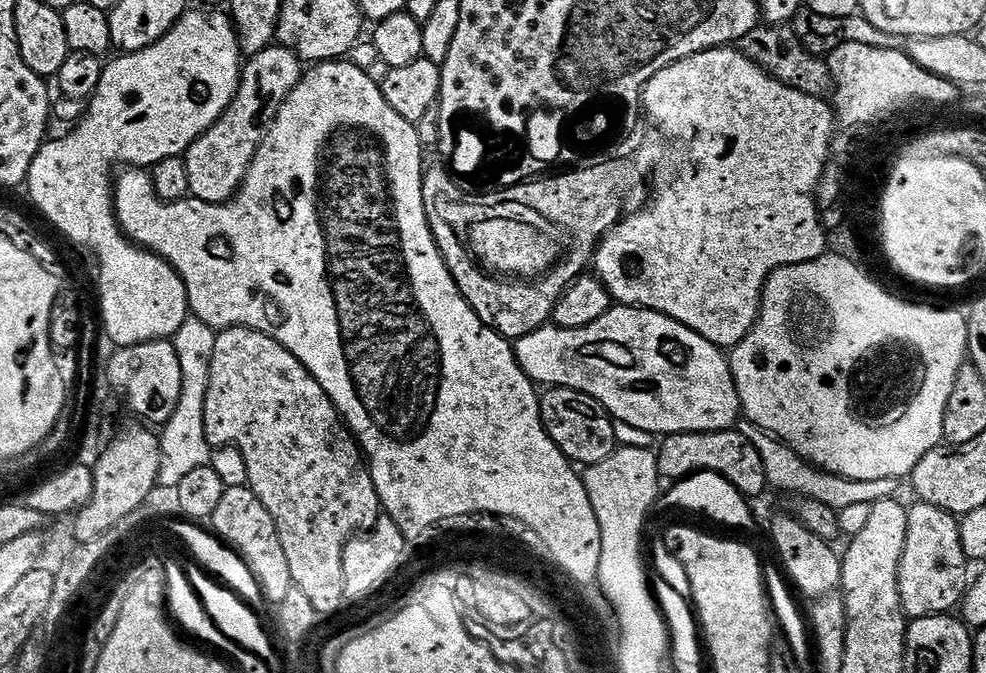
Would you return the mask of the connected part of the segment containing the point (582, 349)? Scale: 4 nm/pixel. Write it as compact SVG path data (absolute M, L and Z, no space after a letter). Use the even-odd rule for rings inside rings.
M616 306L593 324L567 329L561 340L544 340L542 332L526 332L514 344L518 366L529 380L537 386L569 388L590 394L590 398L599 402L613 421L621 425L629 424L640 432L663 438L683 432L723 432L731 429L736 416L738 420L741 415L740 399L725 353L705 336L691 332L684 324L660 312ZM676 348L684 348L684 372L672 357Z

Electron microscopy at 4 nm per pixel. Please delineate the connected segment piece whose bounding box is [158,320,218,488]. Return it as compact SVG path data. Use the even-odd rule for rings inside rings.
M187 320L174 337L182 364L182 394L172 419L163 429L160 440L160 473L158 484L162 487L178 488L179 482L192 470L211 463L212 446L204 432L204 403L208 389L211 387L210 361L215 348L217 331L200 323L198 320Z

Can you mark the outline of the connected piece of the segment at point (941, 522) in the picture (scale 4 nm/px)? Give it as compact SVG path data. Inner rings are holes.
M914 504L908 508L908 537L898 570L900 606L912 618L948 614L970 587L970 561L962 550L960 521L932 505Z

